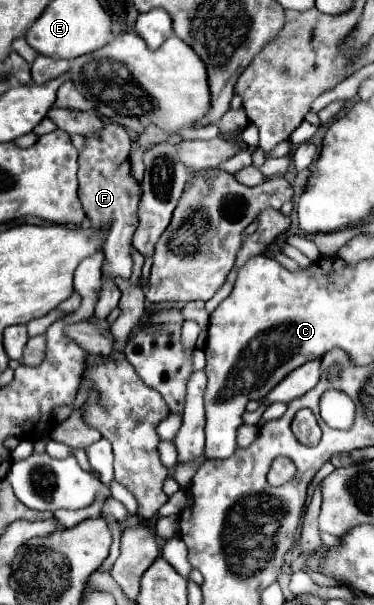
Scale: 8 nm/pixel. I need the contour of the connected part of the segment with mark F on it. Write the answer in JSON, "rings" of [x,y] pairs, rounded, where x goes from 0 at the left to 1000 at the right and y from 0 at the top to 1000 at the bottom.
{"rings":[[[283,205],[283,212],[251,225],[230,225],[230,245],[214,251],[214,281],[209,281],[209,324],[225,340],[230,360],[246,377],[278,380],[278,440],[273,450],[294,460],[326,456],[348,460],[353,453],[353,387],[369,374],[369,334],[374,334],[374,307],[348,288],[348,225],[316,205]]]}

